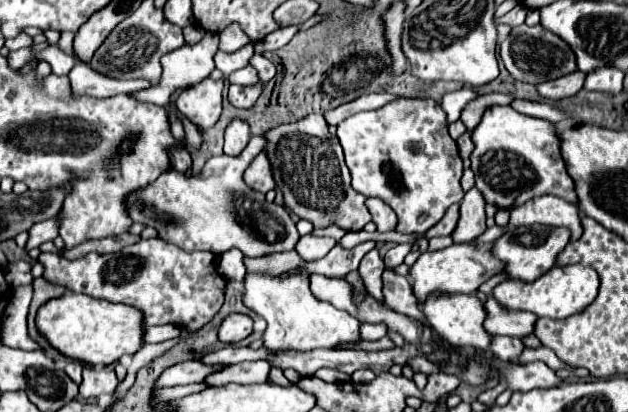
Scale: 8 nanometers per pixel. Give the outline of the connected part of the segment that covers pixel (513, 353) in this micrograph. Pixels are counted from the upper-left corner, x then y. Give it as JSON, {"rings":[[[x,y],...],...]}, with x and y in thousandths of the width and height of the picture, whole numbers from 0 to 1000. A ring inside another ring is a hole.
{"rings":[[[788,816],[782,825],[782,840],[779,850],[801,879],[811,879],[811,874],[823,874],[826,859],[833,854],[833,830],[826,820],[811,820],[811,816]]]}

